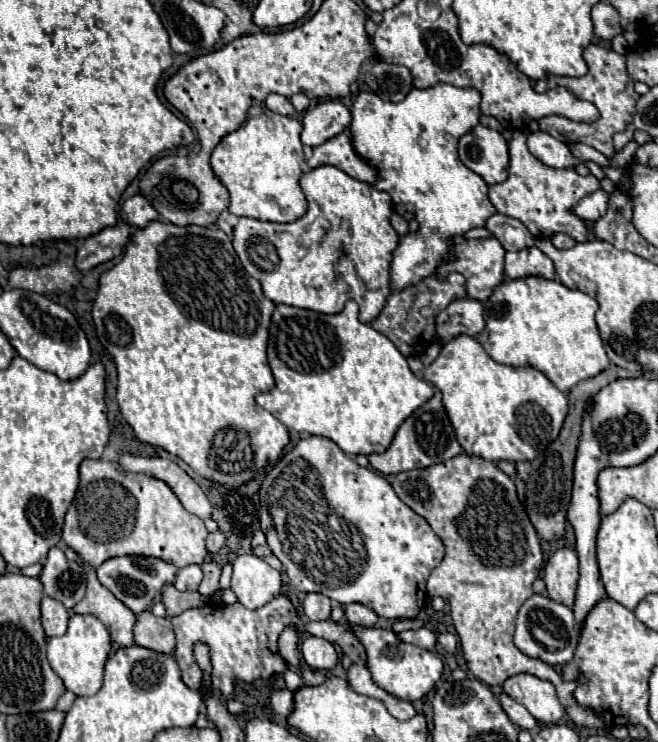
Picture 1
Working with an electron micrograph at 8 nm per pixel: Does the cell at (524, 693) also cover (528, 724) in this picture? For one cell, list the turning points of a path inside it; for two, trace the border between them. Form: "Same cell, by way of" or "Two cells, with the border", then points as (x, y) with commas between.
Two cells, with the border (503, 691), (510, 698), (525, 706), (526, 710), (534, 716), (539, 725)

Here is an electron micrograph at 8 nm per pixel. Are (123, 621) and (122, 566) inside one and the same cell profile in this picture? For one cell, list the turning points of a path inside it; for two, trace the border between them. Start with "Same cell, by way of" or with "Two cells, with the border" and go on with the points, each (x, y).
Two cells, with the border (95, 569), (102, 586), (108, 588), (120, 602), (126, 604), (137, 615)

